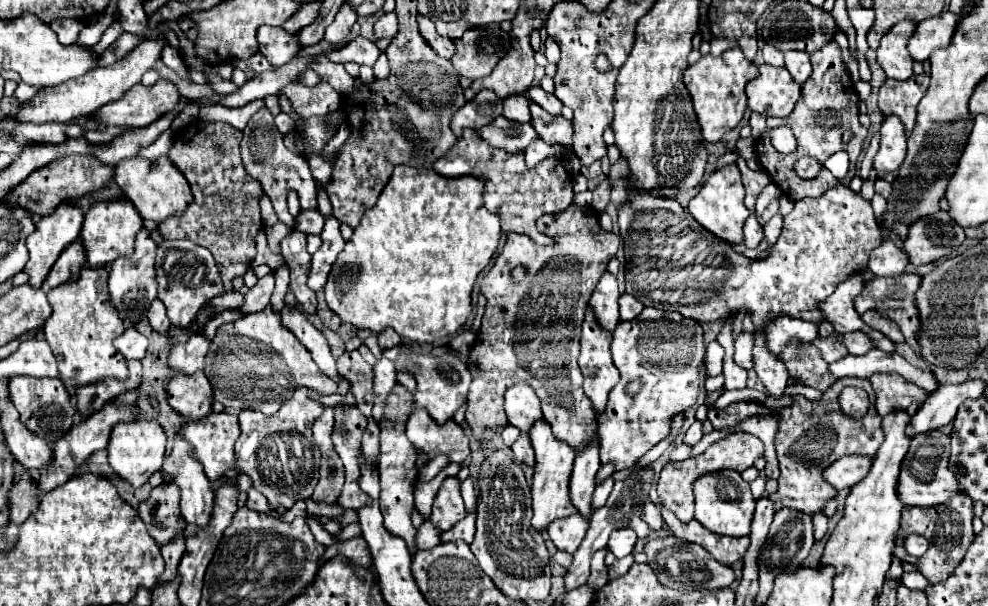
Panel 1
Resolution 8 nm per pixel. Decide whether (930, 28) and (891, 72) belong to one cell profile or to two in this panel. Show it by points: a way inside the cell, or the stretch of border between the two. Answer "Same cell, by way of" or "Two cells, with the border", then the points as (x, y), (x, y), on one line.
Two cells, with the border (915, 61), (911, 57), (907, 43), (908, 40), (911, 38), (911, 35), (914, 34), (914, 32), (916, 31), (916, 28), (918, 27), (918, 21)

